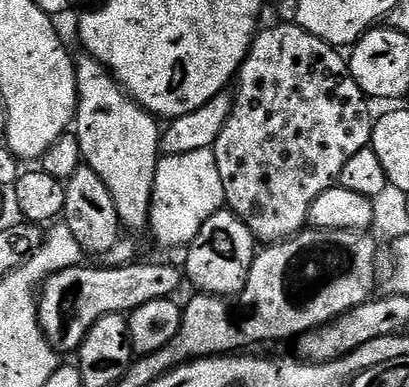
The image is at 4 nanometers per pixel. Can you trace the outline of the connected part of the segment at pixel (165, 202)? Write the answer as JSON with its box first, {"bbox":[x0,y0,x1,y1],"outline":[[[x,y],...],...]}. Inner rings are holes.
{"bbox":[148,147,225,248],"outline":[[[212,147],[207,149],[195,149],[195,153],[179,153],[167,155],[157,160],[155,169],[155,181],[153,182],[153,196],[150,199],[148,230],[153,230],[153,235],[165,247],[184,248],[203,229],[206,221],[215,212],[225,207],[225,194],[223,193],[223,181],[219,177],[219,169],[215,165],[215,153]]]}

